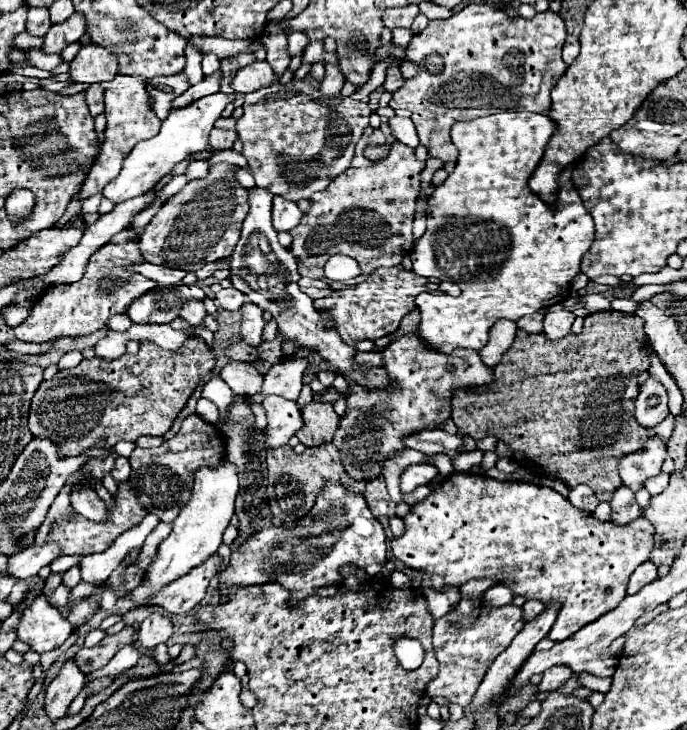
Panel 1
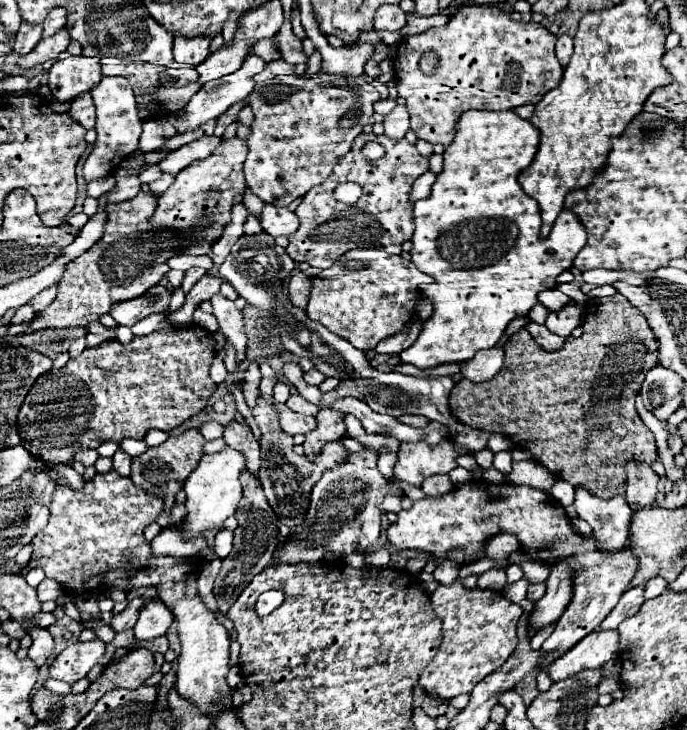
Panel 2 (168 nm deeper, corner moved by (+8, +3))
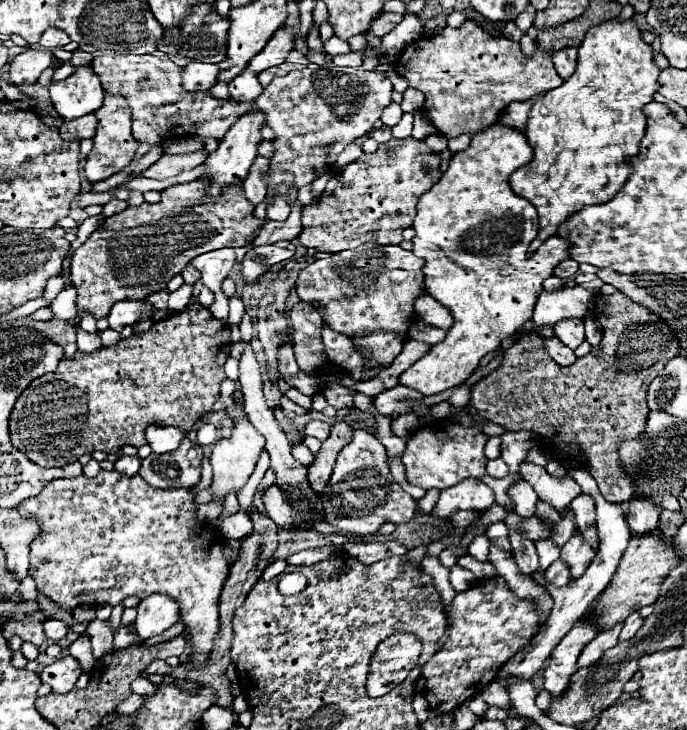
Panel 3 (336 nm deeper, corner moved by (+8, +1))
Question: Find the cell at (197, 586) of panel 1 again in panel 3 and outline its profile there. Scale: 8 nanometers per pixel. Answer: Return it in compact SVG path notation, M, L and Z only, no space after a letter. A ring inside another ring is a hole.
M94 619L94 621L90 621L90 625L86 627L84 633L90 637L90 643L92 643L92 649L94 649L94 657L96 659L100 659L102 655L106 655L106 653L112 651L114 631L112 631L112 627L110 627L108 621Z

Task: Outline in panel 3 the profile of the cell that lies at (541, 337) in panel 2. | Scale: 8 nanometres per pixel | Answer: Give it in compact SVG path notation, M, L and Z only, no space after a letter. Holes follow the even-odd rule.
M558 337L544 339L544 343L546 343L546 351L548 351L548 355L550 355L558 365L568 367L568 365L572 365L572 363L576 361L574 351L572 351L572 349L568 349L566 345L562 345L562 343L558 341Z

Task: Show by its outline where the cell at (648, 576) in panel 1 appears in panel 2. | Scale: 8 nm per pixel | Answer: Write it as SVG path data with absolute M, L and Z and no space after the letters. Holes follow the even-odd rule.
M640 583L640 587L630 587L622 593L618 605L612 609L612 613L602 621L602 629L616 629L620 625L620 621L624 621L626 617L634 615L640 605L644 603L644 585Z

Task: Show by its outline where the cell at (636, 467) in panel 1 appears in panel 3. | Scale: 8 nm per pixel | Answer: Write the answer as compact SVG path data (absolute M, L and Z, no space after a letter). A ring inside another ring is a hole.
M630 499L628 501L628 527L630 527L630 535L634 537L640 537L644 533L652 533L658 529L658 515L660 515L660 509L650 503L650 501L644 501L644 499Z

